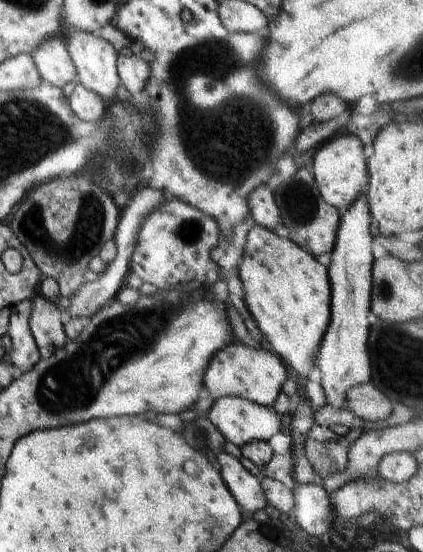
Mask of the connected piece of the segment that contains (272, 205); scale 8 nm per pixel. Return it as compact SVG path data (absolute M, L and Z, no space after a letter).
M266 184L253 189L248 197L248 206L251 218L257 225L275 232L281 223L281 215L274 200L273 187Z

